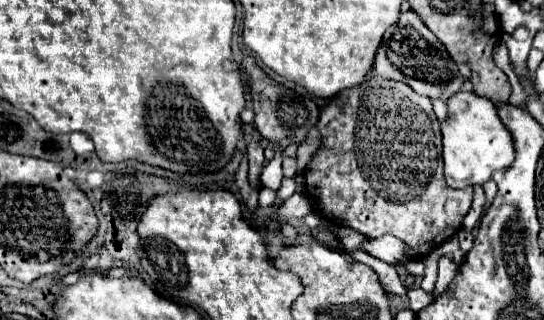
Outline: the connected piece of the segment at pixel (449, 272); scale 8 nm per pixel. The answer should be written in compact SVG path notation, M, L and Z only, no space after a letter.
M441 257L439 259L439 275L437 275L437 281L435 281L433 297L439 297L443 293L443 289L451 283L451 279L455 277L455 273L457 273L457 265L451 259Z

